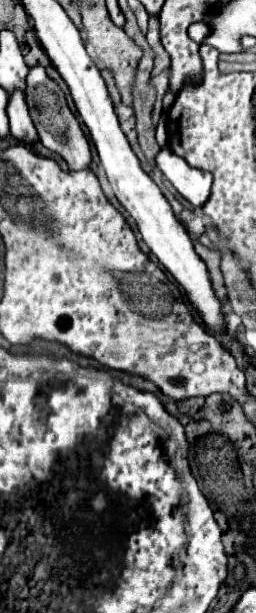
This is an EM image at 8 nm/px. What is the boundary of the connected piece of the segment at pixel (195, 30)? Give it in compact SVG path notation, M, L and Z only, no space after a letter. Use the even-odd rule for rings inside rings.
M198 21L198 23L192 23L190 27L188 27L188 35L190 35L190 39L192 41L196 41L196 43L202 43L208 35L210 35L210 25L208 23L204 23L204 21Z

